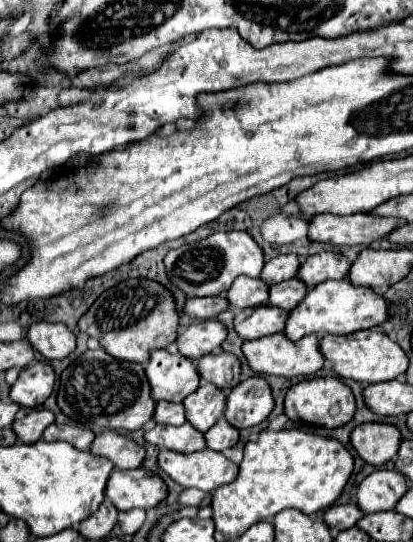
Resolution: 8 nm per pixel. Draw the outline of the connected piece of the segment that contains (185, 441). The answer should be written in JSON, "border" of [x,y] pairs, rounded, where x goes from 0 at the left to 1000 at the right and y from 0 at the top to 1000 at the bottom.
{"border":[[[458,779],[438,786],[375,786],[370,793],[351,797],[351,812],[380,827],[409,827],[448,838],[496,830],[496,801],[467,793]]]}

